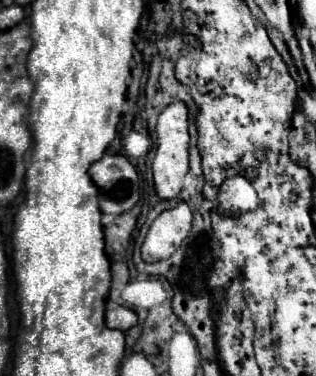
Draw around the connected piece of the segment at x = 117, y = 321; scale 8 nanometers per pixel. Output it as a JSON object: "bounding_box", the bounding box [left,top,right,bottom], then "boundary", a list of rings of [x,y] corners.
{"bounding_box":[105,304,137,332],"boundary":[[[113,304],[105,310],[105,324],[113,330],[123,330],[125,332],[125,330],[129,330],[137,324],[137,314],[133,310],[125,308],[125,306]]]}

